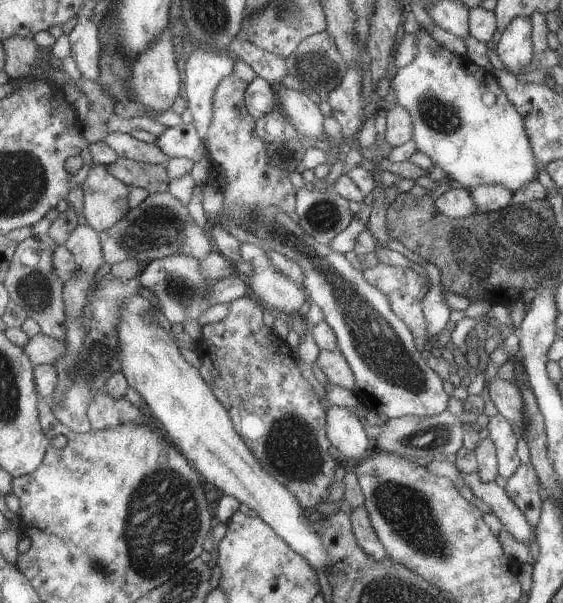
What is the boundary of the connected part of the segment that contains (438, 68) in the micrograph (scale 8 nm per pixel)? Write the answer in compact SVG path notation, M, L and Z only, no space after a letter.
M424 28L415 32L416 56L410 64L399 68L390 80L395 104L410 115L412 142L416 151L424 154L433 166L441 169L454 184L471 190L478 185L500 184L512 191L536 179L536 160L532 156L524 122L504 96L500 84L487 70L479 67L463 55L456 55L440 47Z

